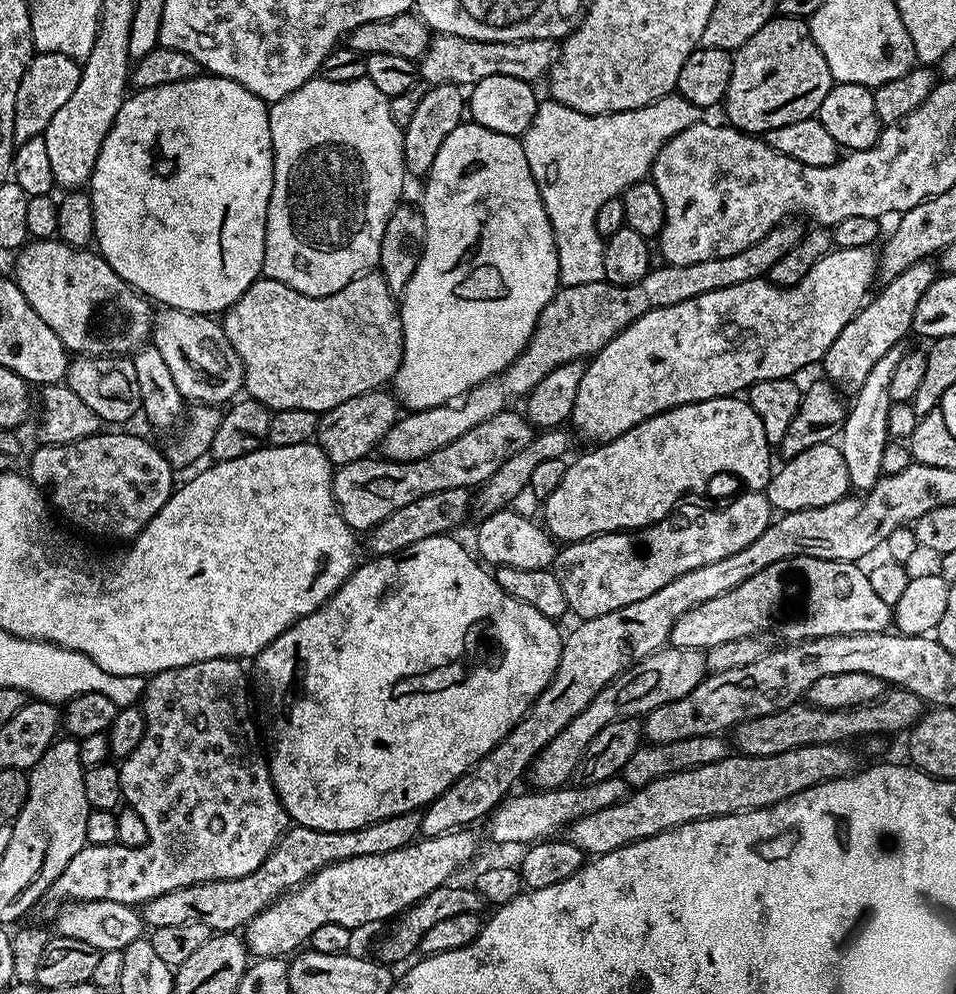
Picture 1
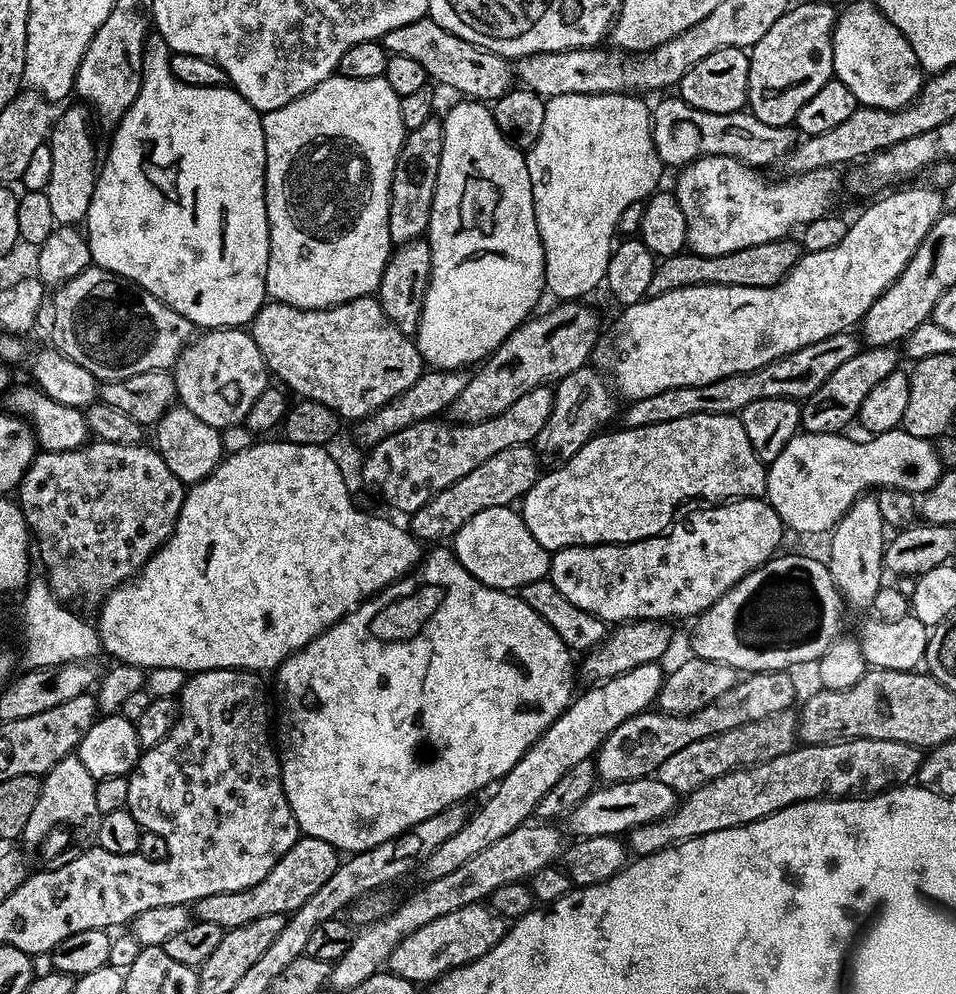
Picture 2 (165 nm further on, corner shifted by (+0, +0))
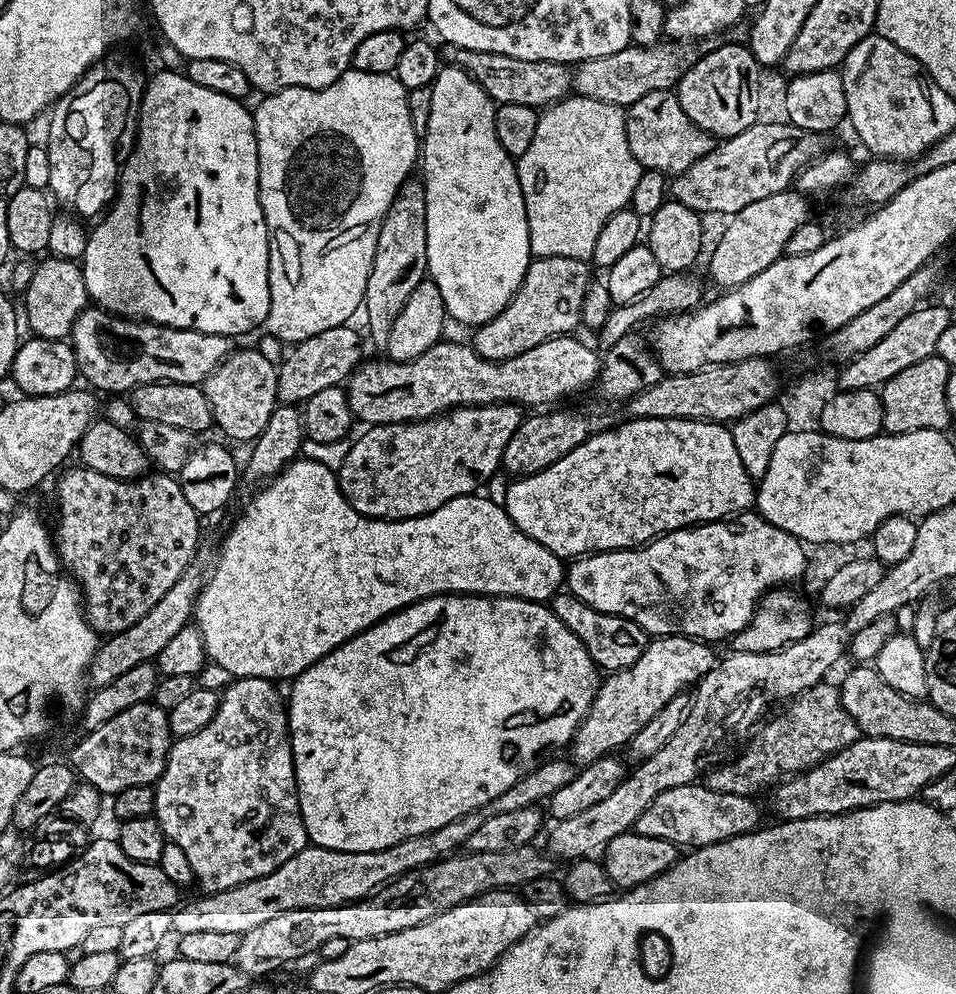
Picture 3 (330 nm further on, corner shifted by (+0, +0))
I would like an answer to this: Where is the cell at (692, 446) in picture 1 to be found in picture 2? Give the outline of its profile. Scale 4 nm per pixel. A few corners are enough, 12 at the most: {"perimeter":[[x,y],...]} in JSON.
{"perimeter":[[739,415],[601,431],[522,498],[549,553],[768,491]]}

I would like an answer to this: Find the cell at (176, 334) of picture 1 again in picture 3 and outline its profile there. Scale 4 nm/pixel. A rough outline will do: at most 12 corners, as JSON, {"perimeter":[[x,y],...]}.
{"perimeter":[[233,351],[204,379],[215,427],[254,442],[278,406],[278,368]]}

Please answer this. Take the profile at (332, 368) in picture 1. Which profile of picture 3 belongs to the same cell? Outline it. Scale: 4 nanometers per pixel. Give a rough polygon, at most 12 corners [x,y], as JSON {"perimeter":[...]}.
{"perimeter":[[572,334],[509,360],[465,344],[361,363],[365,425],[477,404],[544,404],[600,375]]}

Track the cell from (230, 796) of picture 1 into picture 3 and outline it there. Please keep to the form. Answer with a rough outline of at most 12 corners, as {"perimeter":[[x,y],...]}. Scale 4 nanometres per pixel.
{"perimeter":[[228,676],[146,814],[193,896],[305,847],[282,700]]}

